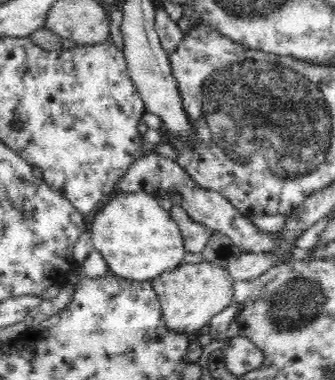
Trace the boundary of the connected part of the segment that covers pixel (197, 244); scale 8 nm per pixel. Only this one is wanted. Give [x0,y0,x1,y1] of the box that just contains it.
[169,204,216,253]

